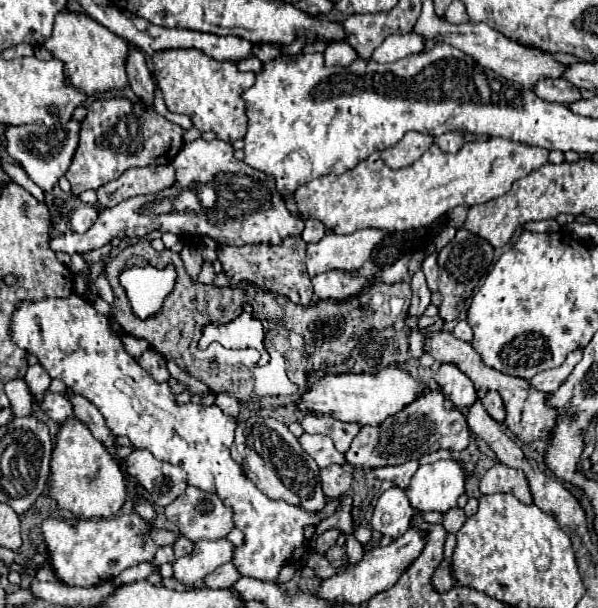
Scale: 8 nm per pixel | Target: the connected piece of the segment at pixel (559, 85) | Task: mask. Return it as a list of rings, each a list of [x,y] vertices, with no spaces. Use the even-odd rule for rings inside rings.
[[[564,78],[542,80],[534,86],[534,92],[538,98],[542,98],[546,102],[568,104],[568,102],[580,100],[580,90],[574,84],[568,84],[568,80],[564,80]]]

